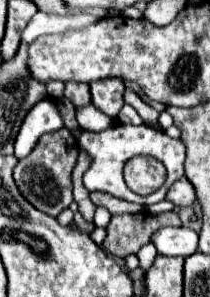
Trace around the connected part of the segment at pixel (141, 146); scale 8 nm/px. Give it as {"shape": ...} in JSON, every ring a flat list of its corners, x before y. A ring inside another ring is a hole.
{"shape":[[115,123,109,129,99,131,99,133,83,131,81,133,81,139,79,139,79,145,85,147,85,151,93,159,91,167,83,175,83,183,85,183,85,187,89,191,103,191,103,193,109,193,113,197,119,197,119,199,125,199,125,201,139,203,139,205,145,205,147,207,147,205,153,205,157,201,163,201,167,189,179,177,183,177,183,161,185,161,185,145,183,145,183,141,181,139,171,139,167,133,155,131,153,127,147,127,147,125,135,127,135,125],[133,155,151,155,151,157,159,159,165,165,165,169,167,169,167,181,157,189,157,193,147,195,147,197,141,197,141,195,137,195,137,193,133,193,133,191,127,189,127,185,123,181,123,163,127,159,131,159]]}

